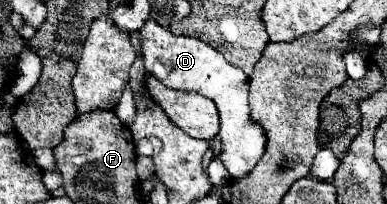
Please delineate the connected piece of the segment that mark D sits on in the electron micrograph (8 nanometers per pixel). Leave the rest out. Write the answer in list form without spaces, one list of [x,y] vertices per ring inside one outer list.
[[[151,18],[145,20],[143,28],[137,34],[147,74],[161,80],[167,88],[197,92],[215,102],[221,118],[221,162],[233,178],[245,176],[265,150],[265,132],[259,124],[251,122],[249,116],[249,76],[243,74],[243,70],[239,70],[237,66],[229,64],[211,44],[189,36],[173,36],[167,28]]]

